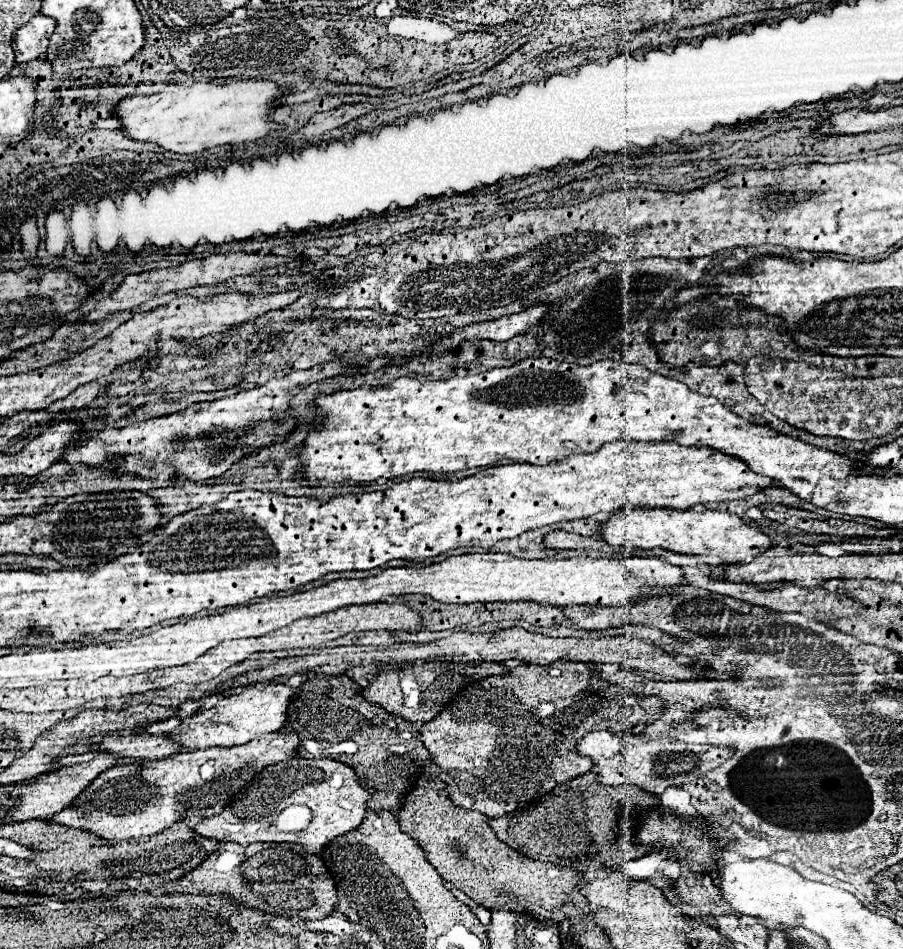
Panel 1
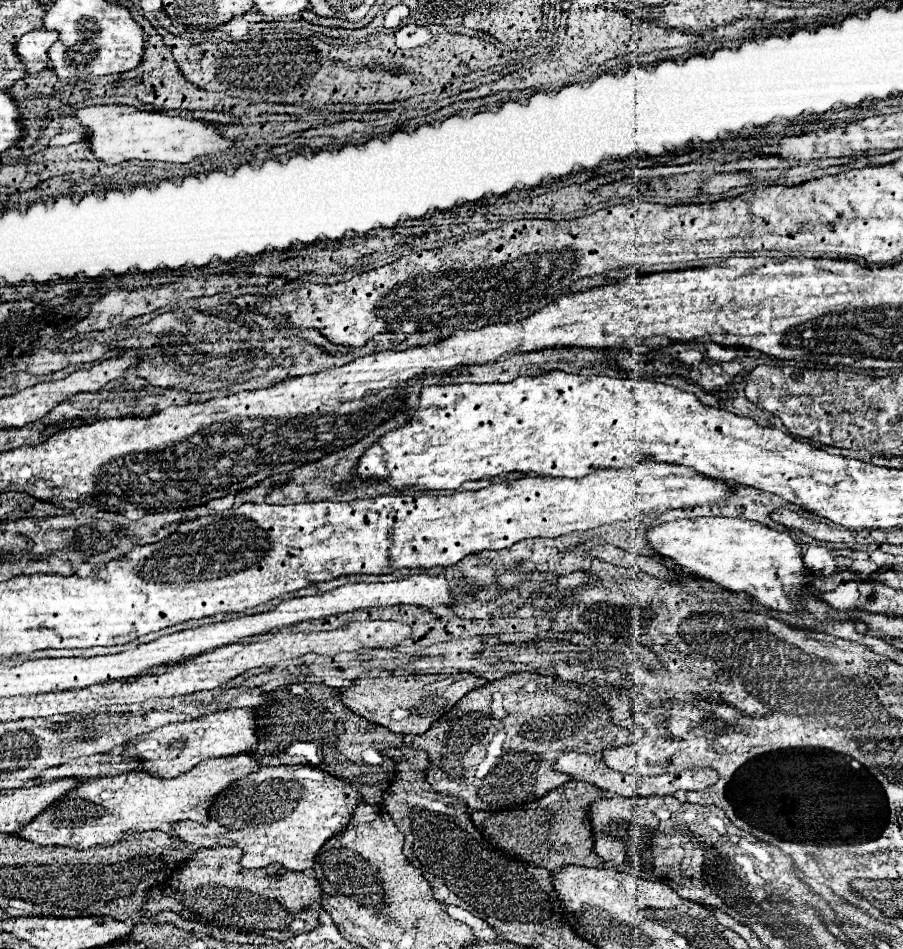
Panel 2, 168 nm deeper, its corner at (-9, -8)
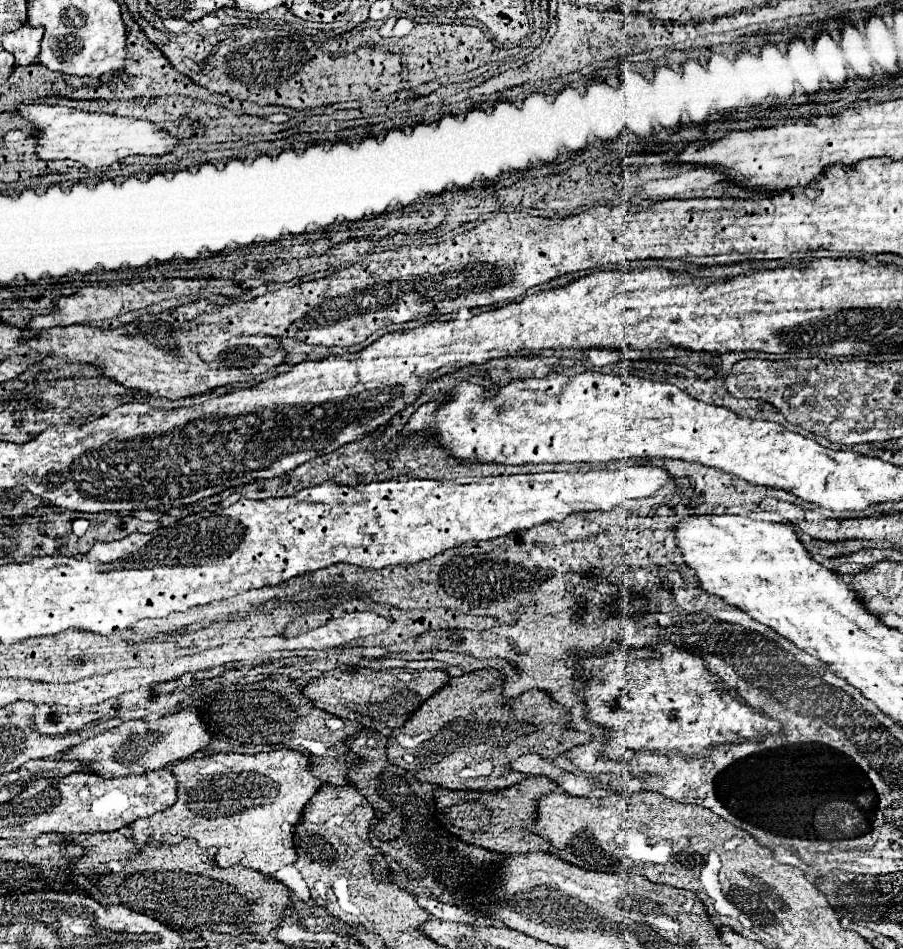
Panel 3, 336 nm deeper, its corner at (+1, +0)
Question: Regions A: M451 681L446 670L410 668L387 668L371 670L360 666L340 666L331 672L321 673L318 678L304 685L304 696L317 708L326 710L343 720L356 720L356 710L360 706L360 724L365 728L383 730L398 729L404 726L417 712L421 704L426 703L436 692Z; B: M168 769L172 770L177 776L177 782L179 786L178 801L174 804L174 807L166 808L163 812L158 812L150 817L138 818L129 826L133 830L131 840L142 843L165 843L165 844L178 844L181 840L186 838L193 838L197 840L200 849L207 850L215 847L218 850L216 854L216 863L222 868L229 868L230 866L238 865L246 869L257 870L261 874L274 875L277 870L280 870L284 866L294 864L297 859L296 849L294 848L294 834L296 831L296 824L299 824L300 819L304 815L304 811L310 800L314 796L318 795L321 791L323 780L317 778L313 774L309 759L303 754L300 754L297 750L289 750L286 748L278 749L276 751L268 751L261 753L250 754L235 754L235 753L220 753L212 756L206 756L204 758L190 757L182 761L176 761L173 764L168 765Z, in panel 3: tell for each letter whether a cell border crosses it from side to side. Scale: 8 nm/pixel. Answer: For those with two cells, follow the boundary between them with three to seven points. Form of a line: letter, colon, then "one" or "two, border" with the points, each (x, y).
A: one
B: one

